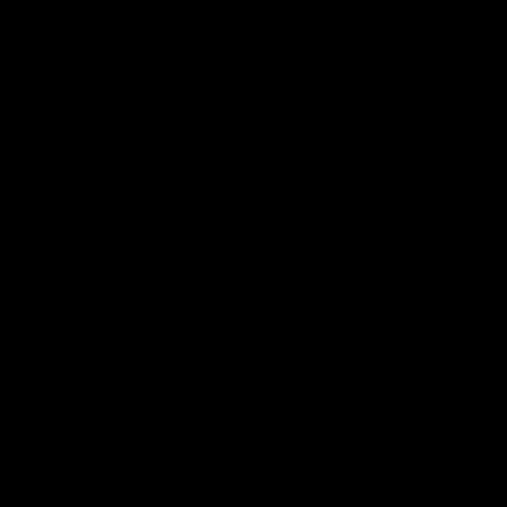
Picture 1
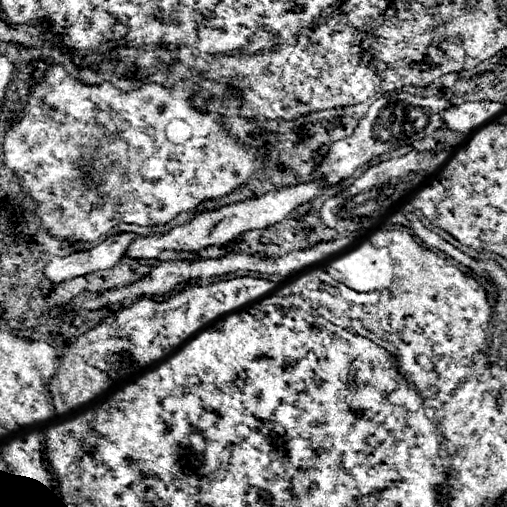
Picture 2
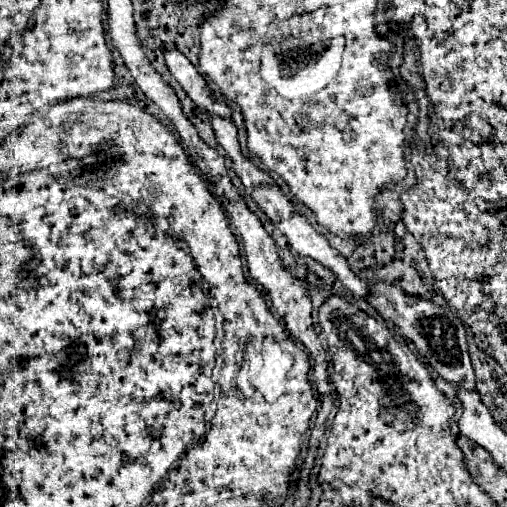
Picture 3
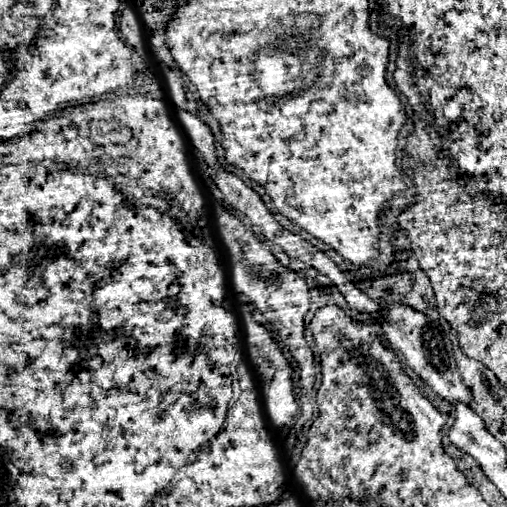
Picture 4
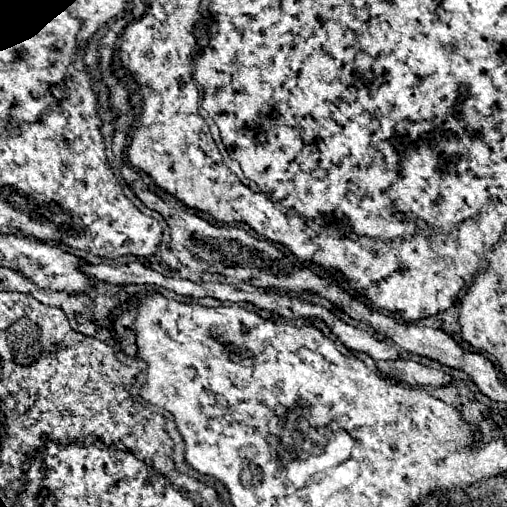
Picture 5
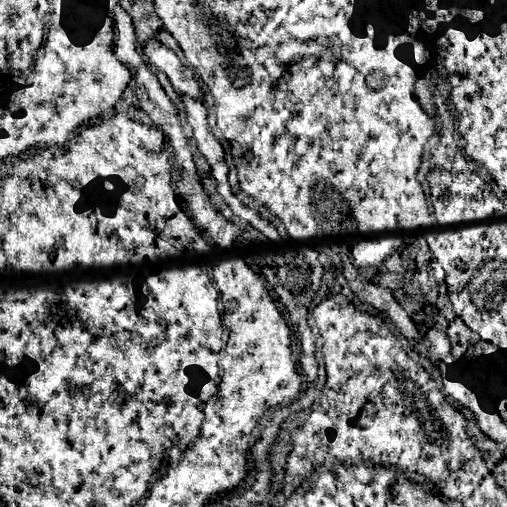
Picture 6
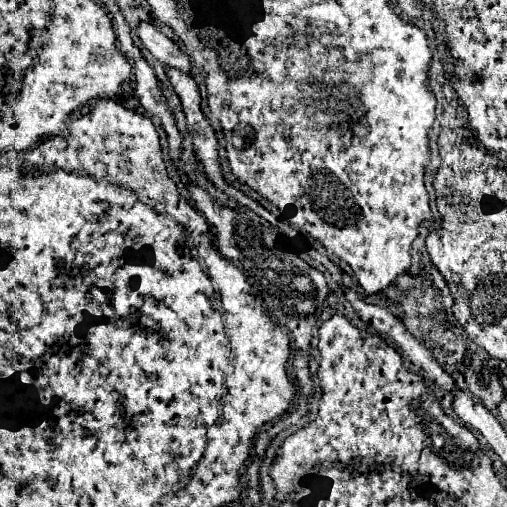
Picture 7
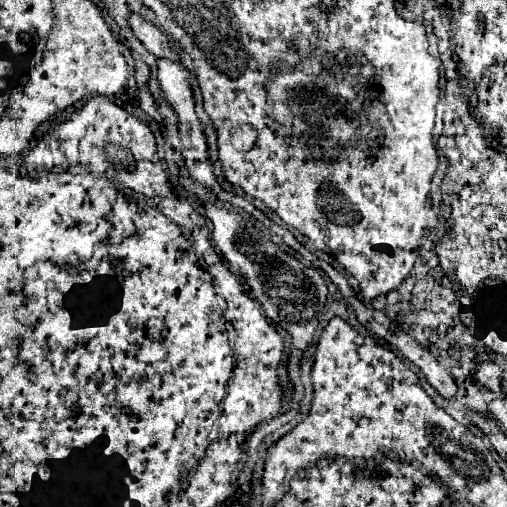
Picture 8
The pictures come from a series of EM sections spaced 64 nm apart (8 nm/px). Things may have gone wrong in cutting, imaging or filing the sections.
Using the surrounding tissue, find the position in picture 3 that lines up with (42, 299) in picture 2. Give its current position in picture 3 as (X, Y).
(147, 58)

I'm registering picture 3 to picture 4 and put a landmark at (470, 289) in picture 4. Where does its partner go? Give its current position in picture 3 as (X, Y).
(479, 285)

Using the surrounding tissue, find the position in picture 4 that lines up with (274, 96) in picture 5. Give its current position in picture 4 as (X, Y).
(168, 369)

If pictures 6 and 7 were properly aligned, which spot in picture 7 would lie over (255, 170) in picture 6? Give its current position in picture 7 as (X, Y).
(252, 150)

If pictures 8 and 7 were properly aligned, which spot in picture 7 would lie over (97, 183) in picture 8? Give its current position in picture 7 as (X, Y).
(97, 183)

